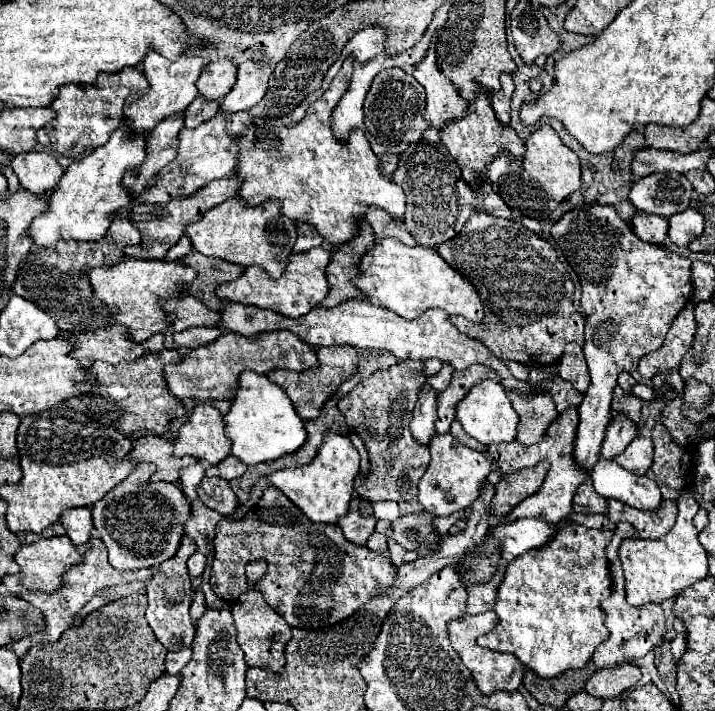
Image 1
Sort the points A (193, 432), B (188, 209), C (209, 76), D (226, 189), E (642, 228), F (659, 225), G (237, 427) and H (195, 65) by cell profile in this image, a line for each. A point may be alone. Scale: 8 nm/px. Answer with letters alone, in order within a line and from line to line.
A
B D
C
E F
G
H

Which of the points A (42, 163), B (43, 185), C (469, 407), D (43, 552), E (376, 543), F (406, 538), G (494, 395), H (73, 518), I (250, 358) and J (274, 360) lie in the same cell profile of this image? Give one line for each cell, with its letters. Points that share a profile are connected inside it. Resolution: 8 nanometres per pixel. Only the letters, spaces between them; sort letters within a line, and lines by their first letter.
A B
C G
D
E
F
H
I J

